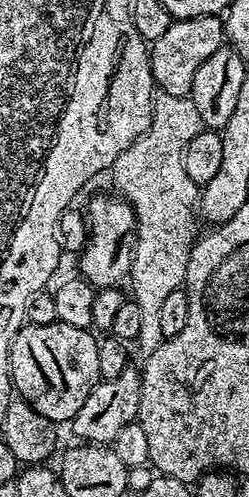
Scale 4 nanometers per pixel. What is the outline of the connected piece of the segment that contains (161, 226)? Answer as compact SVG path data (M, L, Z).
M158 90L154 95L154 107L152 108L152 120L148 128L141 136L131 144L120 156L116 156L112 167L114 174L114 186L119 195L129 202L134 210L136 229L132 235L132 257L130 259L130 273L128 283L132 300L136 307L140 308L140 332L136 339L139 355L145 356L156 352L163 342L160 332L160 312L167 296L183 289L186 281L186 269L190 259L190 248L196 241L194 234L194 218L196 222L196 207L200 197L200 187L184 172L184 148L192 141L204 125L193 100L180 96L168 96L168 92Z

